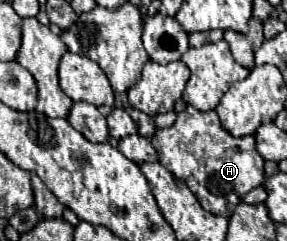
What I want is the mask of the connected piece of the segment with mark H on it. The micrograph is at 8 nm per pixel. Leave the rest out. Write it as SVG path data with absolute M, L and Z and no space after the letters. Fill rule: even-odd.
M186 106L170 128L156 130L150 140L158 154L158 162L164 162L166 170L186 182L202 208L212 214L230 218L240 198L264 180L264 158L256 152L254 136L234 138L222 128L214 110L200 112Z

